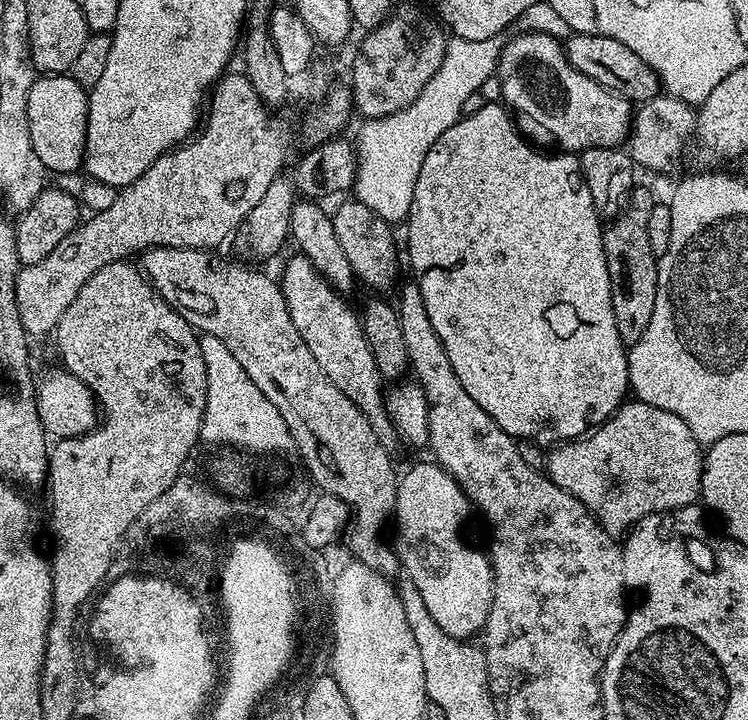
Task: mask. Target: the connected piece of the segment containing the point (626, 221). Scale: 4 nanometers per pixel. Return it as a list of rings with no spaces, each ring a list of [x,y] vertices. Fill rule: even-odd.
[[[640,186],[633,187],[628,195],[623,210],[604,228],[604,253],[606,266],[610,274],[610,294],[614,306],[614,322],[618,322],[618,334],[626,346],[631,346],[646,334],[646,326],[650,326],[650,314],[654,314],[654,298],[658,294],[658,258],[654,250],[650,250],[650,237],[647,224],[654,197]]]

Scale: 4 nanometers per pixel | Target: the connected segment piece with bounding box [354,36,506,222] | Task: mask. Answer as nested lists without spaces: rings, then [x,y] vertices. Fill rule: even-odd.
[[[452,36],[444,56],[436,67],[434,78],[426,82],[422,94],[414,98],[410,106],[377,120],[365,119],[360,137],[354,140],[356,150],[355,199],[361,200],[370,210],[389,222],[407,221],[408,211],[414,202],[414,182],[418,182],[418,170],[430,154],[430,146],[450,130],[462,116],[462,106],[470,94],[481,91],[483,83],[496,75],[496,63],[506,46],[500,36],[486,38],[482,42],[470,42],[470,38]]]

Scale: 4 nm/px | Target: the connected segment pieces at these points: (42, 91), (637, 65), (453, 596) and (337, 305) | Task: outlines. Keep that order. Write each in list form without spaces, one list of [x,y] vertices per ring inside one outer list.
[[[37,75],[34,86],[30,86],[28,121],[34,154],[42,158],[42,166],[49,173],[81,171],[88,129],[88,92],[72,75]]]
[[[573,34],[564,44],[564,53],[570,66],[574,66],[574,70],[582,70],[586,78],[594,78],[594,82],[598,82],[603,88],[609,88],[612,92],[617,92],[629,102],[643,102],[661,95],[662,85],[656,77],[656,71],[646,66],[646,62],[642,62],[642,58],[634,54],[634,50],[622,46],[618,38],[599,34]]]
[[[427,463],[414,465],[397,479],[394,547],[401,569],[418,586],[434,622],[446,634],[464,642],[475,632],[483,633],[490,614],[492,561],[483,547],[475,548],[464,537],[464,523],[470,513],[468,495],[439,464]]]
[[[295,254],[284,264],[284,280],[282,287],[286,306],[290,310],[290,318],[298,334],[302,334],[302,342],[310,346],[310,354],[318,358],[318,366],[322,366],[322,374],[362,410],[362,414],[370,422],[374,434],[386,446],[397,443],[396,428],[388,416],[386,403],[386,382],[378,374],[378,366],[374,366],[374,354],[370,350],[370,342],[366,342],[364,328],[360,324],[360,316],[347,304],[345,297],[330,286],[330,282],[302,254]]]

